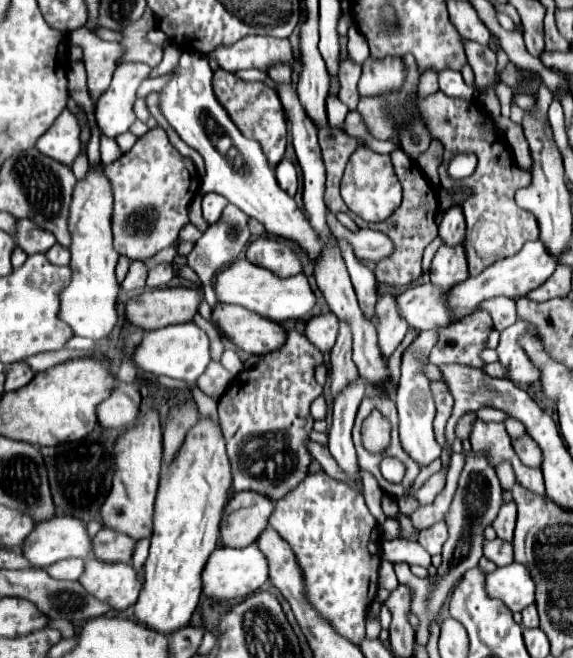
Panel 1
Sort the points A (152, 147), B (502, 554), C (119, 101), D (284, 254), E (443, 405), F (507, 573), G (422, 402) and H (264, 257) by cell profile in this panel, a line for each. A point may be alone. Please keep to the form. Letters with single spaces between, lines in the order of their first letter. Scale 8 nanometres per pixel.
A
B
C
D H
E
F
G

